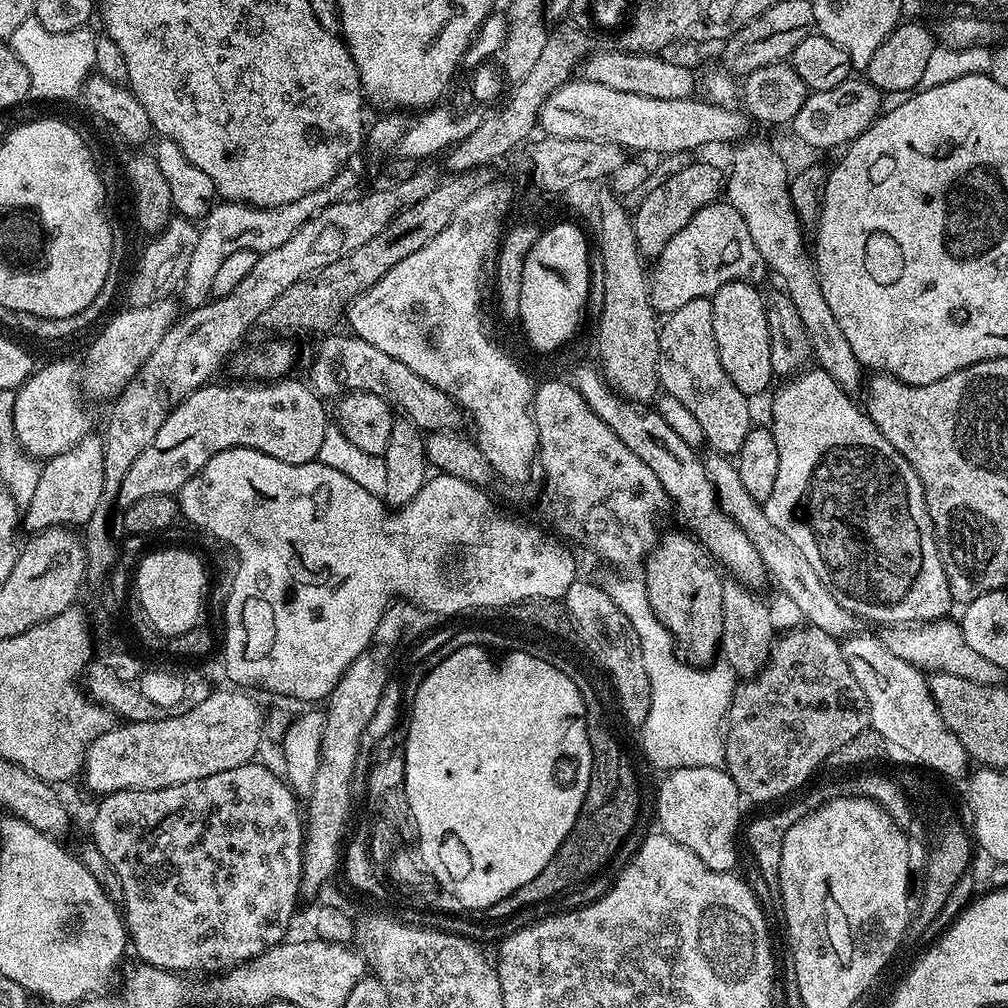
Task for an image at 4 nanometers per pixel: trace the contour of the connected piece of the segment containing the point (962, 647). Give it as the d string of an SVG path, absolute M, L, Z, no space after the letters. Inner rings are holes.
M955 619L929 620L926 624L910 624L907 626L892 626L883 633L882 639L891 652L898 654L906 662L925 673L945 672L958 674L958 678L970 678L970 682L999 685L1005 669L998 667L990 658L982 658L978 650L970 647L970 642L962 634L959 623Z

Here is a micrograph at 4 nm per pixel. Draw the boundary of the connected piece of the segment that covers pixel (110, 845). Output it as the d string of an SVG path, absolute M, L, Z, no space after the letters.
M261 762L234 766L234 770L222 770L222 774L210 774L201 780L182 782L178 786L165 788L131 788L107 793L92 816L90 838L102 850L102 858L114 866L118 882L122 886L122 915L128 930L131 951L137 952L143 963L167 972L181 974L219 974L230 968L261 956L275 944L285 939L284 931L296 912L296 899L302 896L304 878L304 854L302 845L306 840L306 820L302 815L302 804L297 793L283 779L280 780Z

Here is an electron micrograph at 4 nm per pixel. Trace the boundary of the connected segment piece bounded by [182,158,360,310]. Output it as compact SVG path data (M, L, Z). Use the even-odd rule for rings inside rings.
M356 158L349 160L333 180L326 182L326 186L290 204L283 204L281 208L255 208L252 204L238 204L233 200L216 203L202 221L202 227L198 231L198 246L194 246L194 254L190 254L190 266L186 266L182 285L183 307L191 310L208 303L212 296L214 274L222 267L222 258L230 258L230 254L243 248L249 248L257 254L274 250L274 246L282 246L282 242L294 238L298 229L322 210L345 199L351 193L348 191L360 180L358 161Z

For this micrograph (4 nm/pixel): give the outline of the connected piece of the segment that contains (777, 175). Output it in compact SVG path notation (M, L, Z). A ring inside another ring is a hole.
M745 139L732 156L732 169L726 172L727 203L742 214L746 230L750 230L750 238L754 238L754 246L758 246L760 259L780 275L783 291L794 302L794 310L798 310L802 326L806 326L806 338L810 338L815 363L823 372L830 374L834 382L838 382L843 392L856 394L859 388L861 391L866 374L858 358L854 358L850 342L846 342L846 334L842 334L838 318L834 318L822 294L813 253L809 245L808 248L804 245L806 228L801 224L792 201L790 171L783 158L766 141L752 139Z

